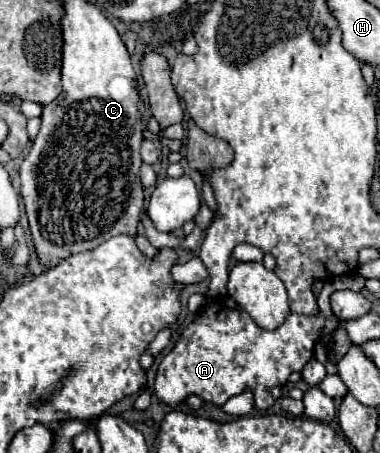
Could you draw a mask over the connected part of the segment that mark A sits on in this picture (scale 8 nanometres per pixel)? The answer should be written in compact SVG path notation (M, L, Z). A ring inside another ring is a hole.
M222 295L210 299L200 311L200 319L184 329L174 349L162 359L154 381L154 393L164 405L178 407L190 395L214 405L224 405L230 397L252 391L254 409L266 411L276 401L270 389L286 385L290 373L300 371L306 361L314 357L316 343L336 327L338 319L334 315L328 319L318 311L316 315L292 313L278 329L266 331L258 327L232 297ZM208 335L212 335L212 341Z

